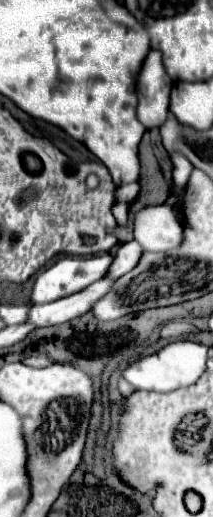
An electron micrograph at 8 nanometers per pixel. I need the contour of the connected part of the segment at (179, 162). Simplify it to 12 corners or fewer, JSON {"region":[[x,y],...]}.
{"region":[[171,155],[173,185],[185,187],[193,171],[187,157]]}

